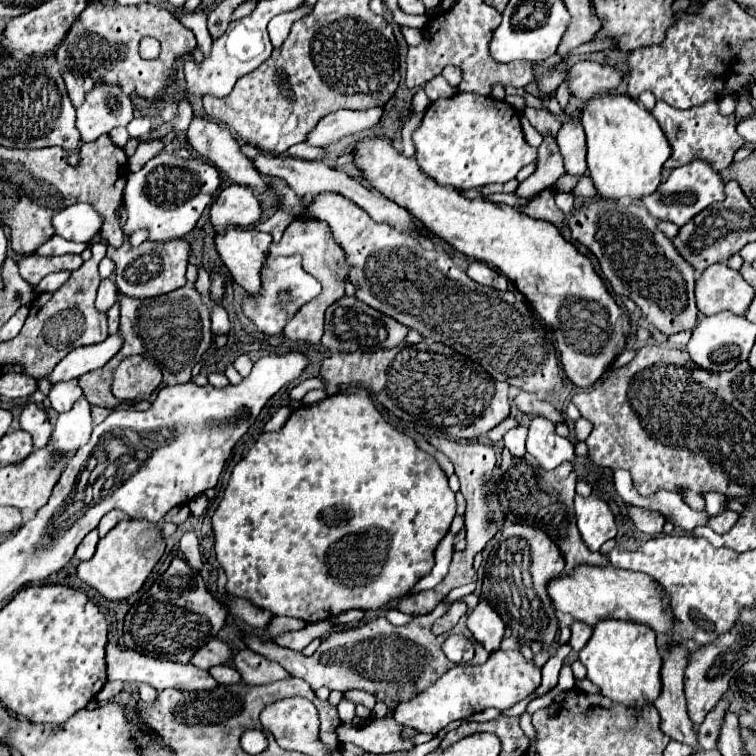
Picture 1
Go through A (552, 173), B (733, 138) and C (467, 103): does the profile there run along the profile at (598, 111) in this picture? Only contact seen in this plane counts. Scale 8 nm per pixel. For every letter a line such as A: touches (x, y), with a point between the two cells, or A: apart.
A: apart
B: touches (665, 136)
C: apart

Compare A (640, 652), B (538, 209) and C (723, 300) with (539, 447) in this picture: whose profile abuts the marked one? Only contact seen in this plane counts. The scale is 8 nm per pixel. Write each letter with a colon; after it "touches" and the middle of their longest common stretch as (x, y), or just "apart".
A: apart
B: apart
C: apart

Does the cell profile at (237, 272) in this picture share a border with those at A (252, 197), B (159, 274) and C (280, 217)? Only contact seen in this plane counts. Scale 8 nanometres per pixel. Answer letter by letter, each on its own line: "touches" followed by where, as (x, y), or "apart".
A: touches (231, 226)
B: apart
C: touches (265, 232)

